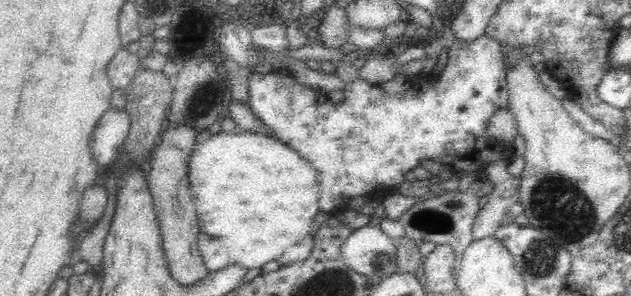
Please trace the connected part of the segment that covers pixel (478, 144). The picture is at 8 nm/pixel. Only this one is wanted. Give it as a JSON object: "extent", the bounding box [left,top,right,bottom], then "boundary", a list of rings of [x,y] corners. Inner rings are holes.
{"extent":[246,34,513,213],"boundary":[[[487,34],[469,42],[468,44],[463,44],[463,42],[457,40],[450,47],[448,51],[448,64],[445,72],[441,77],[439,77],[439,81],[435,83],[435,85],[431,85],[429,82],[428,74],[419,74],[417,77],[412,78],[412,88],[409,91],[404,91],[403,93],[397,94],[385,94],[381,90],[381,86],[375,86],[362,80],[359,78],[357,81],[353,83],[348,83],[344,86],[344,94],[345,99],[341,103],[333,103],[330,100],[327,103],[313,103],[313,107],[311,107],[311,123],[309,123],[309,103],[307,105],[303,105],[303,91],[307,91],[303,84],[297,82],[294,76],[286,71],[274,71],[268,70],[265,73],[261,74],[257,71],[255,73],[251,73],[249,75],[249,79],[247,79],[247,88],[249,88],[249,99],[246,101],[246,107],[249,112],[253,112],[253,115],[257,116],[261,122],[263,122],[263,126],[265,126],[265,131],[261,131],[260,133],[267,133],[265,136],[269,136],[271,138],[275,137],[275,139],[279,139],[279,141],[283,141],[283,143],[287,143],[289,147],[293,147],[305,161],[309,161],[311,165],[313,165],[313,169],[318,172],[319,180],[320,180],[320,197],[319,197],[319,210],[322,212],[330,212],[334,213],[341,208],[345,208],[347,203],[351,198],[357,196],[367,196],[371,195],[374,197],[378,197],[379,199],[383,199],[388,195],[388,192],[397,190],[399,186],[401,186],[402,182],[405,181],[404,173],[411,171],[411,169],[420,165],[420,162],[424,159],[431,159],[431,161],[439,161],[439,163],[444,164],[448,169],[455,171],[457,173],[465,173],[465,172],[473,172],[477,176],[482,176],[484,173],[485,161],[486,163],[491,163],[491,161],[497,161],[497,159],[506,160],[508,163],[513,159],[513,145],[505,145],[503,142],[499,142],[493,138],[489,138],[487,136],[487,119],[493,115],[493,111],[495,109],[499,109],[502,107],[508,107],[509,102],[509,92],[507,91],[507,82],[505,82],[505,66],[501,61],[504,61],[504,53],[501,49],[501,42],[497,41],[497,39],[493,39],[489,37]]]}

